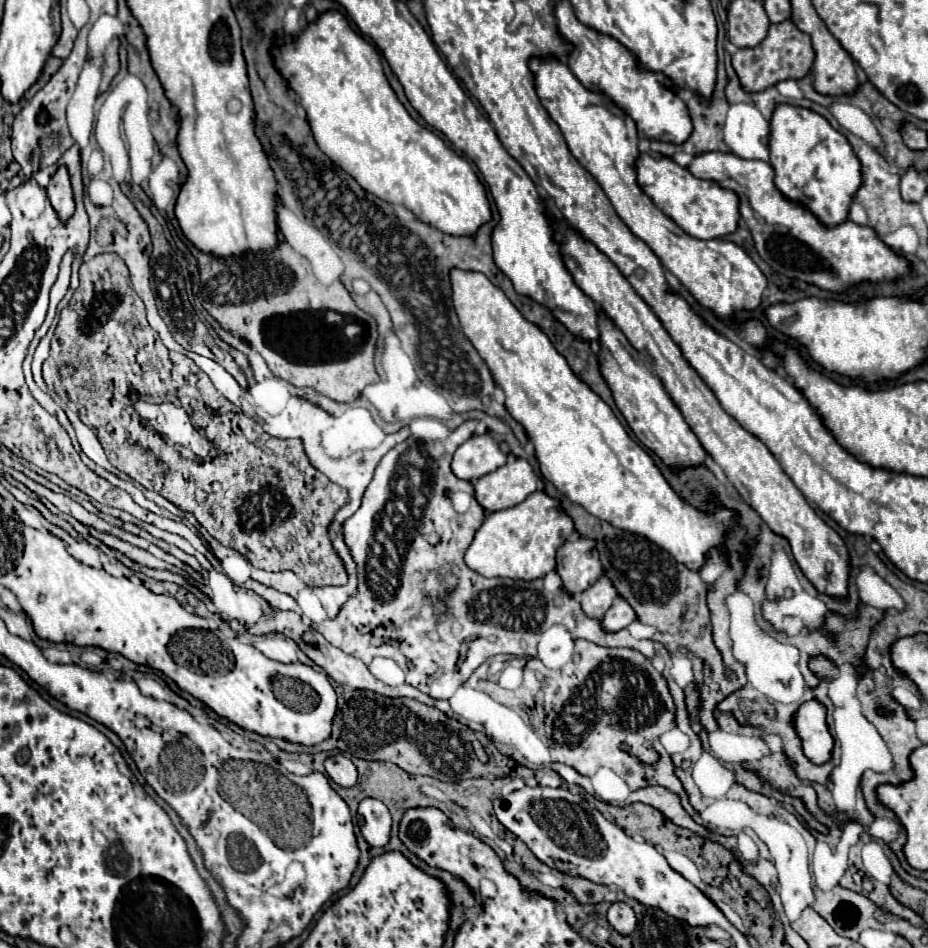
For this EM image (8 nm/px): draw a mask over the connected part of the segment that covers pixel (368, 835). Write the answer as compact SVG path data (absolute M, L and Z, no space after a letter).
M363 799L357 811L361 835L371 847L385 847L391 833L391 815L379 799Z

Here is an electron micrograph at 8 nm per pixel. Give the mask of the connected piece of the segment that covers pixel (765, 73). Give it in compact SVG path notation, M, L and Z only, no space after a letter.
M791 19L771 25L767 37L757 45L749 49L739 49L733 55L733 67L741 79L741 85L745 91L763 91L767 87L773 87L775 83L783 79L801 79L805 77L813 67L813 47L807 33L799 31Z

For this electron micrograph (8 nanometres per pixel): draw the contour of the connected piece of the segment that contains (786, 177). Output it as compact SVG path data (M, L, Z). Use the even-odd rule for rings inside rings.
M777 105L771 117L769 153L771 167L775 169L775 185L785 197L807 205L827 227L847 219L849 205L861 185L861 163L857 163L847 139L825 117L803 107Z

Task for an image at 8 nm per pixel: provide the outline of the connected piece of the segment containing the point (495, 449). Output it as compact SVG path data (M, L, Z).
M487 433L487 435L473 435L471 439L467 439L455 451L451 469L457 477L465 481L475 481L505 463L507 463L507 453Z

